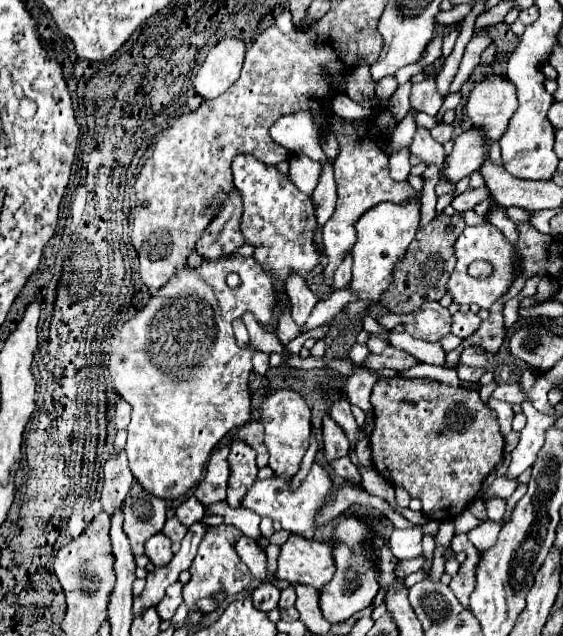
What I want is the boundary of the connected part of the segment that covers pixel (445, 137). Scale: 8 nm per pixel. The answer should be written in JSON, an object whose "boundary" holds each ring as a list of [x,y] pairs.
{"boundary":[[[439,123],[437,127],[431,129],[431,137],[437,141],[437,143],[445,143],[451,139],[451,133],[453,133],[453,127],[447,125],[447,123]]]}

